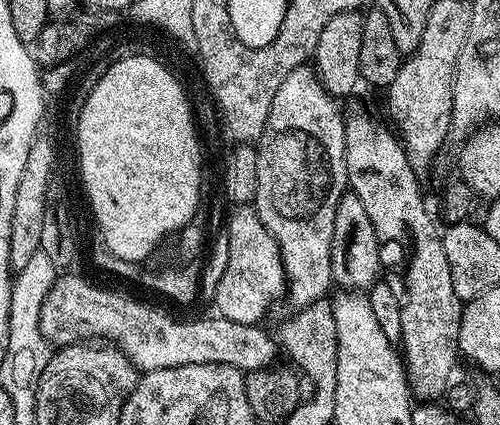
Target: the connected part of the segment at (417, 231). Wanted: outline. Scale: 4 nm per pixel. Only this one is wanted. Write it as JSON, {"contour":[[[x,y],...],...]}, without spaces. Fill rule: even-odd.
{"contour":[[[365,114],[346,117],[344,148],[348,187],[366,207],[367,218],[375,227],[377,238],[382,243],[393,242],[407,248],[403,282],[396,285],[401,317],[401,352],[412,395],[416,399],[418,396],[418,401],[433,402],[440,392],[442,395],[446,391],[459,361],[456,344],[463,302],[454,294],[442,235],[423,202],[418,173],[396,135],[390,132],[379,130],[374,120]]]}

